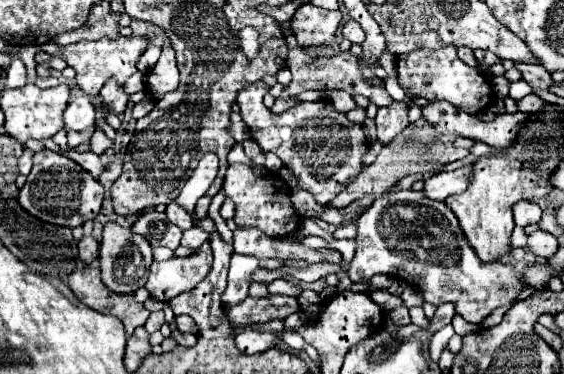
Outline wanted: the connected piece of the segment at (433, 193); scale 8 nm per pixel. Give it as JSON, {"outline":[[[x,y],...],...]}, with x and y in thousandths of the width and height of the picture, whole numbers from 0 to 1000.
{"outline":[[[823,444],[823,449],[805,455],[805,460],[770,465],[770,471],[752,481],[748,513],[759,519],[759,529],[766,529],[766,535],[791,535],[798,519],[812,519],[812,513],[826,508],[833,460],[837,460],[833,444]]]}

